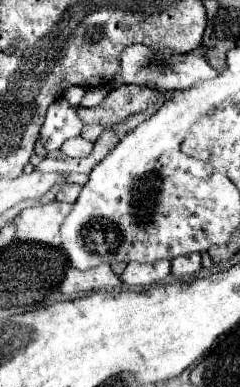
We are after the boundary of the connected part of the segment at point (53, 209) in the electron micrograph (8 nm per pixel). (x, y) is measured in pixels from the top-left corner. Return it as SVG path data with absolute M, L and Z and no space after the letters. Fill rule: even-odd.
M57 201L25 209L17 217L17 237L21 241L37 241L59 247L61 245L59 227L63 219L69 215L69 211L71 205Z

